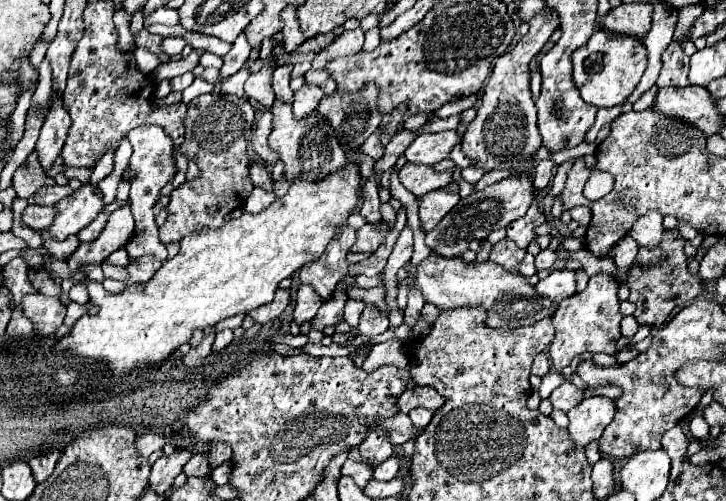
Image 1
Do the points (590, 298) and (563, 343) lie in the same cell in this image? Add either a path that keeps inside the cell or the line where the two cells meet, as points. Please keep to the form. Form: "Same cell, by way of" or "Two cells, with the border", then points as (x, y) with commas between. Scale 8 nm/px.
Same cell, by way of (583, 326)

